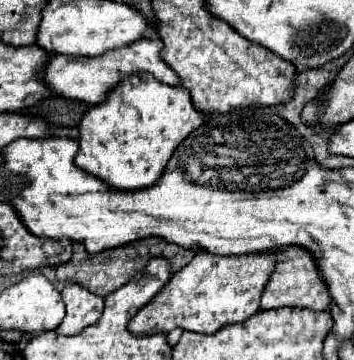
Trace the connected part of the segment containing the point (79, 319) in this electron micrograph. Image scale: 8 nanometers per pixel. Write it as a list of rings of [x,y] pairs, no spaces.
[[[69,284],[63,292],[63,302],[67,306],[67,314],[63,318],[63,322],[55,328],[57,334],[63,336],[73,336],[77,332],[81,332],[83,328],[87,328],[89,324],[95,324],[99,320],[99,316],[103,314],[103,298],[95,296],[93,292],[77,286],[77,284]]]

